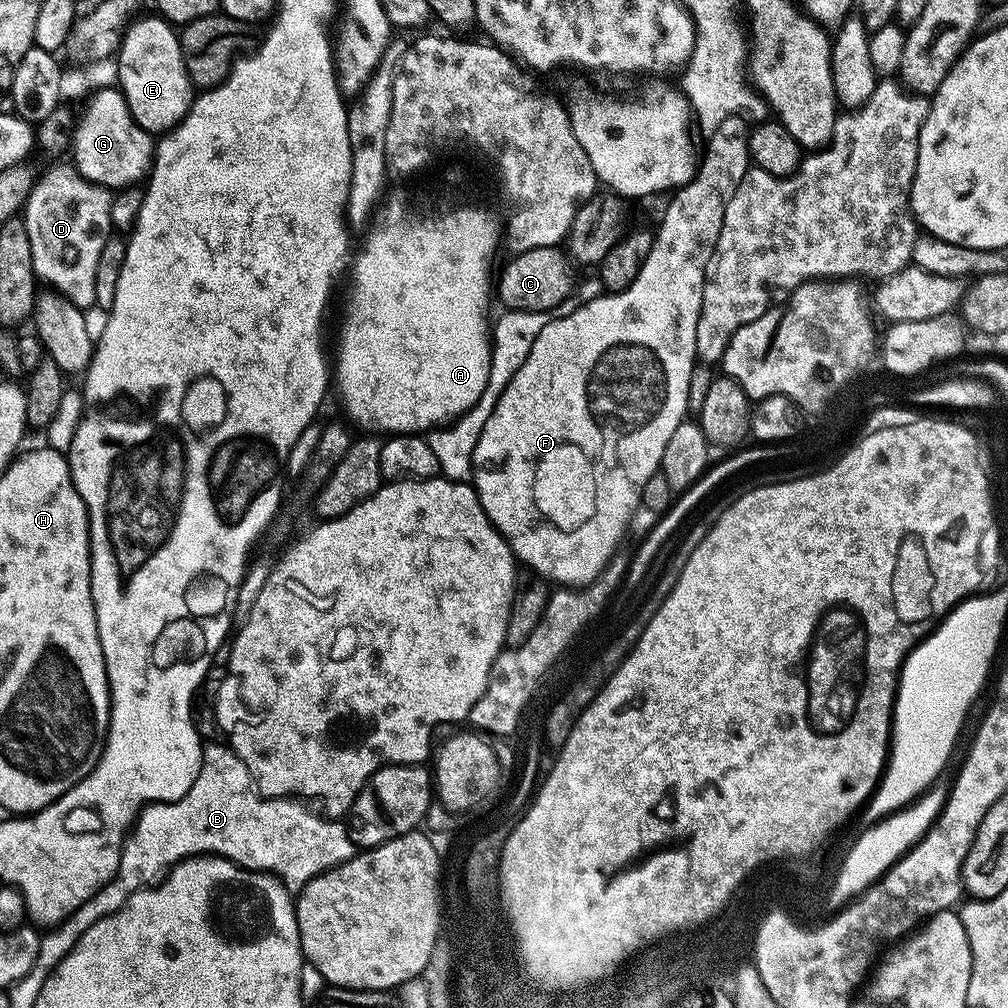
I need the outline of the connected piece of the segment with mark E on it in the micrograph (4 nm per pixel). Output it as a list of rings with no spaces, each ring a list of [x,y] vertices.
[[[151,14],[123,29],[120,47],[115,53],[116,76],[126,106],[146,131],[163,134],[179,124],[194,99],[194,85],[188,79],[177,29],[159,15]]]

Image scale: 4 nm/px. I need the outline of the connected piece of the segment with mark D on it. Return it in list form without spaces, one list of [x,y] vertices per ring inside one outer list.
[[[75,167],[52,168],[40,181],[31,185],[27,201],[22,209],[22,219],[26,234],[30,234],[30,254],[34,258],[34,270],[37,281],[49,284],[49,289],[65,296],[75,308],[91,309],[95,305],[94,274],[98,271],[98,257],[102,255],[102,246],[113,235],[110,222],[110,202],[113,193],[98,184],[92,184],[81,176]]]

